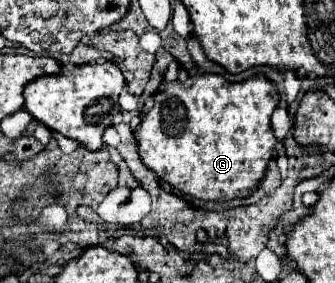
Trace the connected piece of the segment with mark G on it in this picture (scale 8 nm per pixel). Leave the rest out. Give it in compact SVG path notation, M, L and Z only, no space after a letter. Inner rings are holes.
M195 74L185 82L173 80L165 84L163 90L153 96L153 102L153 108L139 126L137 144L141 162L157 174L159 182L181 190L181 194L215 202L245 198L259 188L277 146L277 138L271 130L271 114L279 104L279 94L269 80L257 76L239 84L229 84L217 74Z

